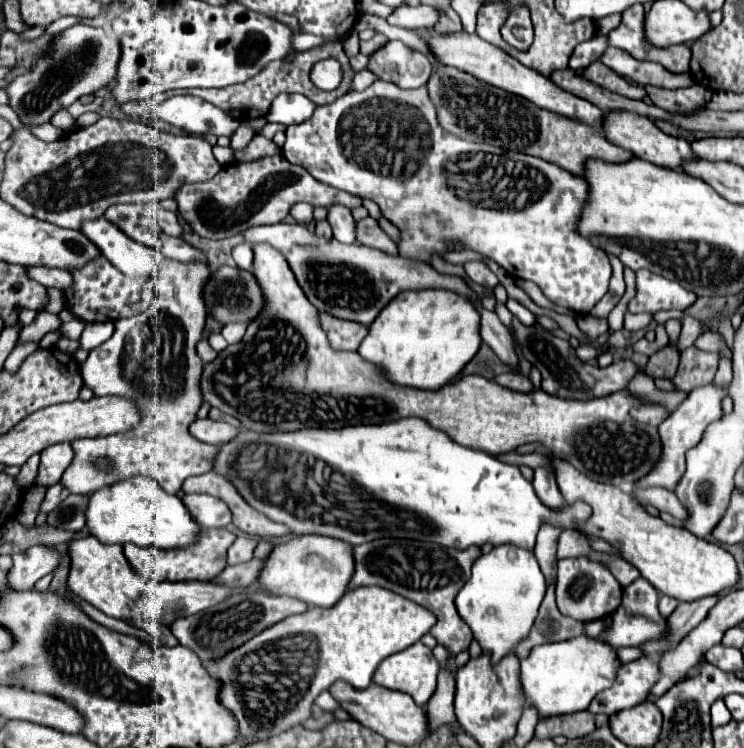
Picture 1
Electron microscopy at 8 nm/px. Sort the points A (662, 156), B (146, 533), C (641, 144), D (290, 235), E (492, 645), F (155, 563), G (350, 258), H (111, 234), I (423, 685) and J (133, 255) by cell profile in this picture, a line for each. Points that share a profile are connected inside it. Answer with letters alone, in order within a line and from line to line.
A C
B
D G
E
F
H J
I

